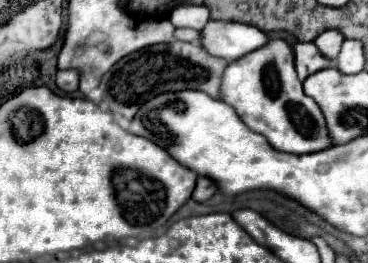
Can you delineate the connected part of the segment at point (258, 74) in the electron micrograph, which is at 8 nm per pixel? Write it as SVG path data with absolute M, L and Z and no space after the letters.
M274 37L258 51L230 61L222 75L220 101L234 107L248 129L264 135L268 143L286 153L316 153L332 145L324 125L324 115L314 99L306 97L296 77L292 45Z

